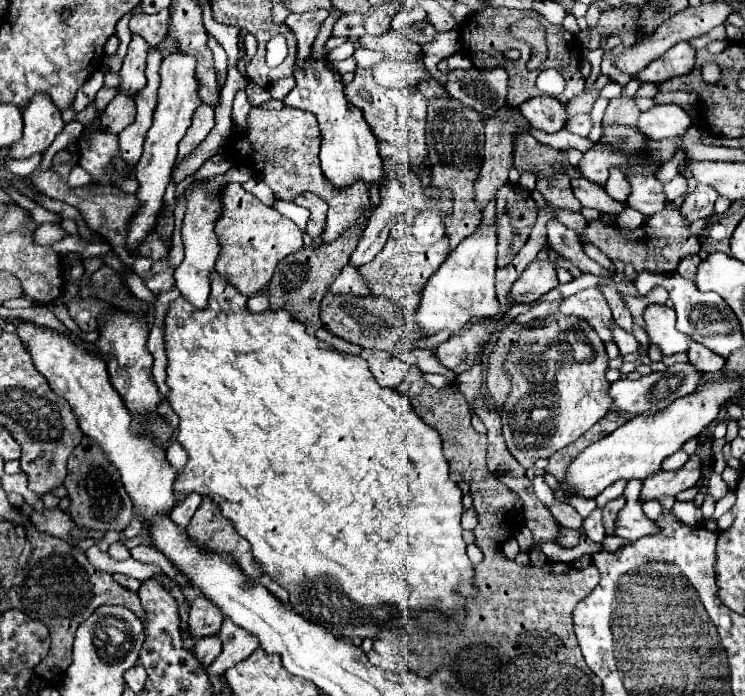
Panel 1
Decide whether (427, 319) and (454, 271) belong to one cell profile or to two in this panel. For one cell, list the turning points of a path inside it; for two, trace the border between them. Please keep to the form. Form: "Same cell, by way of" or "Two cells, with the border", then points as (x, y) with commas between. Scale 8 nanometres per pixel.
Same cell, by way of (450, 283)

